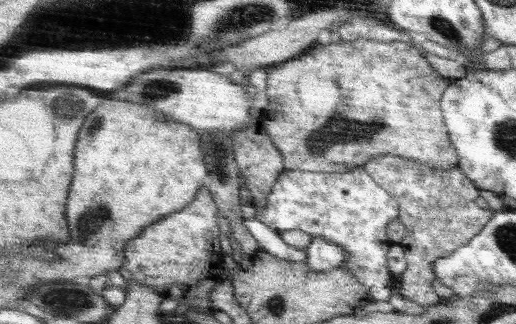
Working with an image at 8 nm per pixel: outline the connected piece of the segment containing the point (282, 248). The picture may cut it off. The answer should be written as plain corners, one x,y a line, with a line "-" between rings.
255,217
243,219
243,224
255,238
259,248
263,249
265,253
269,253
271,257
285,259
284,261
292,263
304,262
305,258
308,257
305,255
305,249
297,249
287,245
278,232
263,225
259,219
255,219

